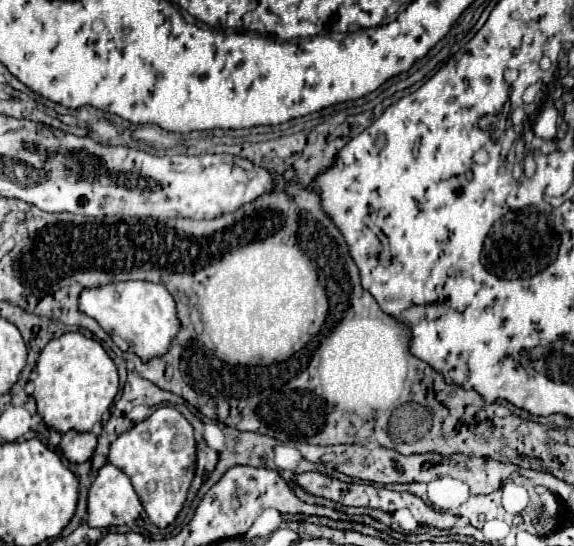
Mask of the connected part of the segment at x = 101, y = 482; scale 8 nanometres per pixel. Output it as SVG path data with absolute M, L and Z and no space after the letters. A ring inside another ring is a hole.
M112 464L102 466L88 490L88 524L92 528L130 526L140 514L142 504L128 476Z

